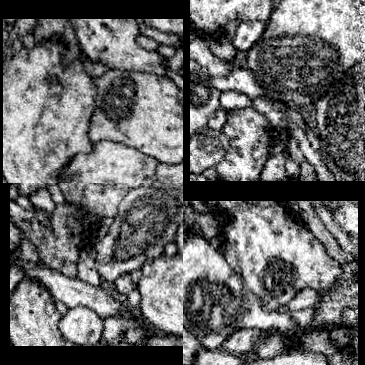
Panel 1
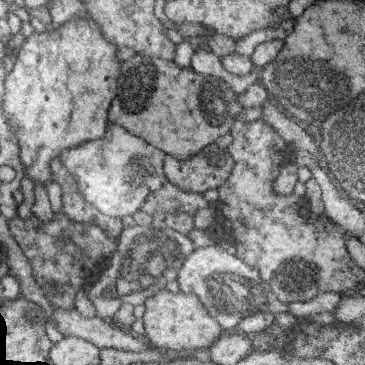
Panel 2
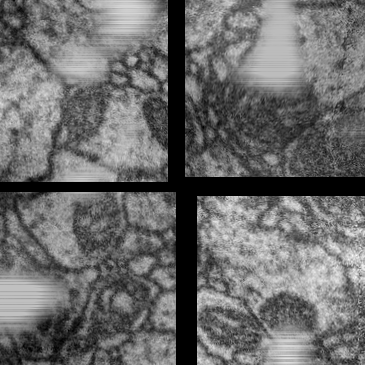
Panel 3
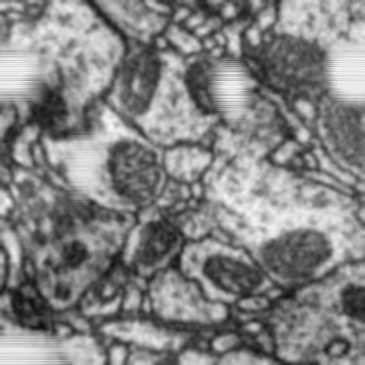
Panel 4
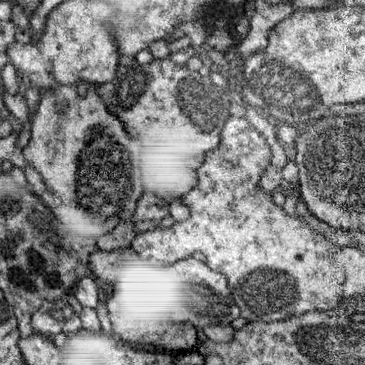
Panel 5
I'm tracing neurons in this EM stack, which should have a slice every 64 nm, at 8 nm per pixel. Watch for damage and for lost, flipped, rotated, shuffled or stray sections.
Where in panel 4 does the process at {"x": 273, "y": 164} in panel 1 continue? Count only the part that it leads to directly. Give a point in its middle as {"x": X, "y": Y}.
{"x": 283, "y": 155}

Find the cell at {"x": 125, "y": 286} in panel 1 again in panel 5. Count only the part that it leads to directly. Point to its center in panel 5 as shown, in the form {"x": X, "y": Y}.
{"x": 90, "y": 320}

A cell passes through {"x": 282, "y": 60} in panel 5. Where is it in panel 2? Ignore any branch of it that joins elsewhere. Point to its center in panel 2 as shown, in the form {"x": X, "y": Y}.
{"x": 340, "y": 47}

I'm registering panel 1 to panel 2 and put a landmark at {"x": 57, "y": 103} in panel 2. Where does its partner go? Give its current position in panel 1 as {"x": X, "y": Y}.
{"x": 34, "y": 116}

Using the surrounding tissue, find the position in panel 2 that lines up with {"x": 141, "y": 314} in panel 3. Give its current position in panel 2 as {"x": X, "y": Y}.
{"x": 170, "y": 271}

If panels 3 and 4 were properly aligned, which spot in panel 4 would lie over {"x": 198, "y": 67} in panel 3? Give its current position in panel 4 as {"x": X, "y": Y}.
{"x": 228, "y": 39}

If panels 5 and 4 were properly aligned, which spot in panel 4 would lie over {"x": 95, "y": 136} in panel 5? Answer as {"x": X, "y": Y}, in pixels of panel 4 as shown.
{"x": 119, "y": 136}

